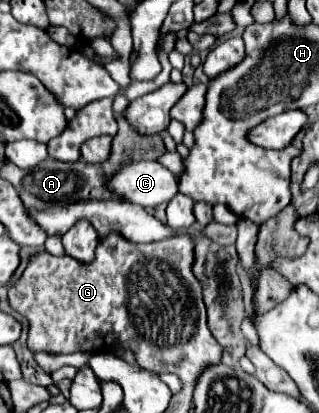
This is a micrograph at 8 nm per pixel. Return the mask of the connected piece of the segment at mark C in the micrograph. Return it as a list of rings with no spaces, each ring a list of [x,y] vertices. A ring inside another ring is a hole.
[[[142,160],[142,162],[130,162],[130,164],[124,164],[110,180],[110,186],[114,192],[122,194],[124,198],[128,198],[130,202],[134,204],[140,204],[144,208],[156,208],[160,206],[162,202],[170,202],[174,198],[174,194],[178,192],[178,180],[174,178],[174,174],[164,168],[160,162],[148,162],[148,160]]]

